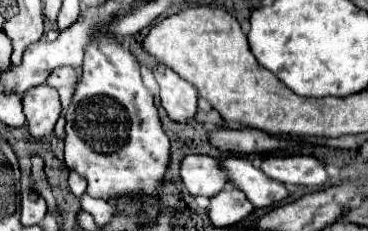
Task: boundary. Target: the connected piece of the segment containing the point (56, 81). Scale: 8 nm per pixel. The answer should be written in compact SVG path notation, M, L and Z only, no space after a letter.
M64 66L64 68L56 68L52 70L52 74L46 78L46 84L48 86L54 86L54 88L74 88L76 84L76 70L70 68L70 66Z

